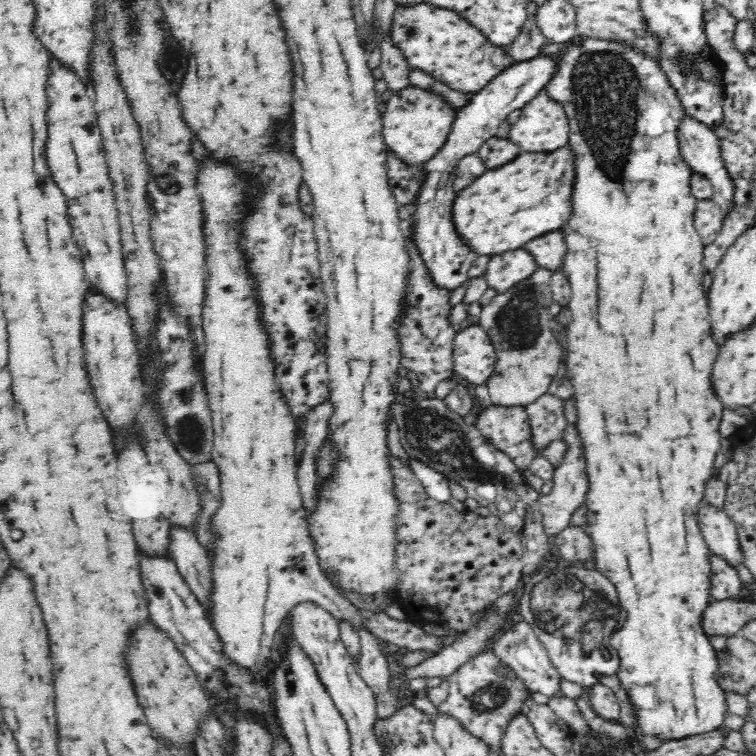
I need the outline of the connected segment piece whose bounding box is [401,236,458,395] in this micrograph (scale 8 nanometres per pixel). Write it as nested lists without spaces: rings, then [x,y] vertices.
[[[410,236],[408,240],[412,274],[410,274],[409,308],[406,310],[401,326],[401,366],[414,372],[419,381],[418,391],[434,395],[438,383],[456,378],[452,357],[453,338],[458,330],[447,319],[452,308],[449,303],[450,292],[440,291],[435,286]]]

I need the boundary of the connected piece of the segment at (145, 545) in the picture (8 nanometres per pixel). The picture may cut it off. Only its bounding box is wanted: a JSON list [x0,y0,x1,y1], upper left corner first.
[134,519,172,558]

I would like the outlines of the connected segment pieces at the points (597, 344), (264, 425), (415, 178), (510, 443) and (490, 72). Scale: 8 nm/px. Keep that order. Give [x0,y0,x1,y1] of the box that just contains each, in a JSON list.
[[539,37,728,740],[198,160,432,672],[386,154,426,205],[473,404,538,471],[387,3,514,93]]

